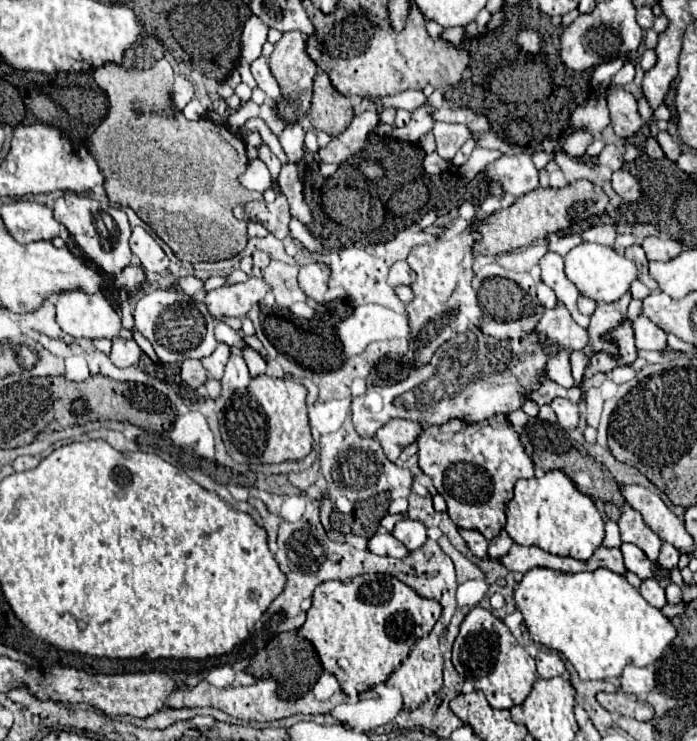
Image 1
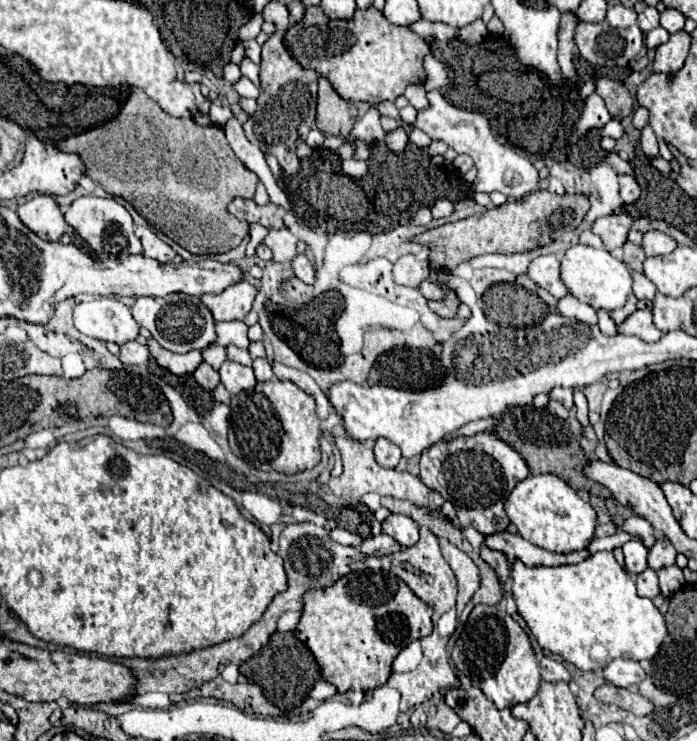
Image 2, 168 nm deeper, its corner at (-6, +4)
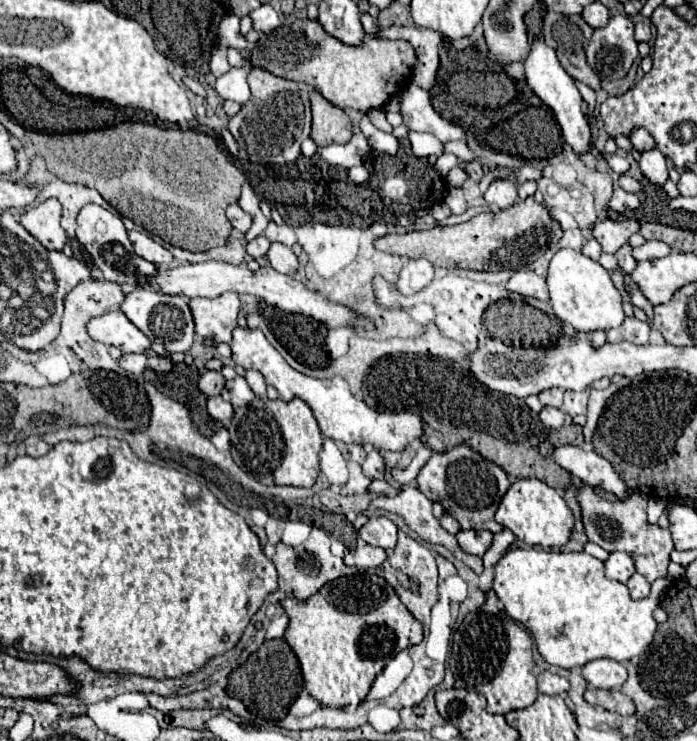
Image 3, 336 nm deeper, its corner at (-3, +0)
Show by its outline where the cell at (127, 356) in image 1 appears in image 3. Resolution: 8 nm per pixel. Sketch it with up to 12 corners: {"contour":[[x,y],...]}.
{"contour":[[123,354],[121,368],[133,374],[143,374],[147,366],[145,354]]}

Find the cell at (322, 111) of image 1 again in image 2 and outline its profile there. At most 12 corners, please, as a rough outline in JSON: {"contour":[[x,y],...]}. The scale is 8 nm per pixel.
{"contour":[[320,78],[316,128],[348,136],[356,106]]}

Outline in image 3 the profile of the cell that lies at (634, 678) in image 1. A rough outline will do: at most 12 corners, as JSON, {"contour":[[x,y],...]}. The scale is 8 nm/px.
{"contour":[[593,660],[583,678],[597,688],[619,690],[627,668],[615,660]]}

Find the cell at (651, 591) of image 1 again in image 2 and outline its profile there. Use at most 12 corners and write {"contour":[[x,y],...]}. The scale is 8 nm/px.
{"contour":[[646,568],[636,576],[638,596],[660,594],[658,574]]}

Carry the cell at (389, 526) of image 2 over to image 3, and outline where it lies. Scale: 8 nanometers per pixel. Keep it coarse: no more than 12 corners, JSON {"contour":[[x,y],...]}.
{"contour":[[371,516],[359,538],[393,550],[397,524],[387,516]]}

